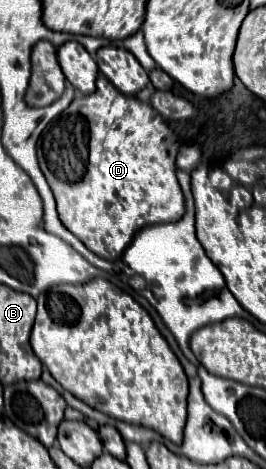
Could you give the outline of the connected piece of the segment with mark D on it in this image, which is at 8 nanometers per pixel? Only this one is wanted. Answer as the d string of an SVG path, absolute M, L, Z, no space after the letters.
M102 73L96 79L96 91L74 99L50 125L38 141L40 169L56 197L62 223L98 257L116 261L122 257L136 231L156 223L178 221L184 215L184 195L176 179L176 153L182 141L168 127L150 103L120 93Z

